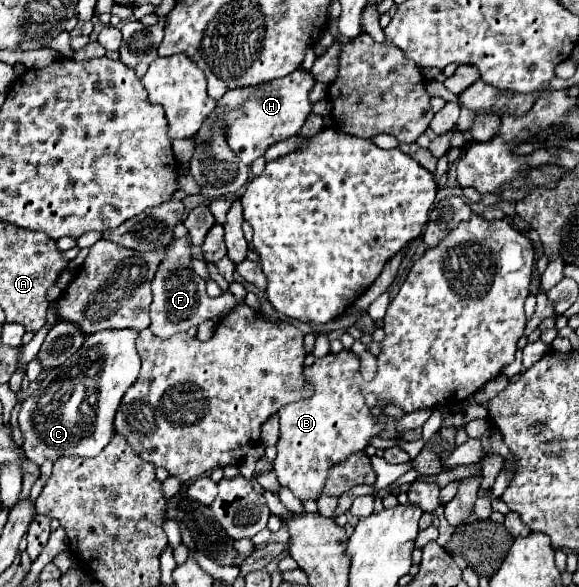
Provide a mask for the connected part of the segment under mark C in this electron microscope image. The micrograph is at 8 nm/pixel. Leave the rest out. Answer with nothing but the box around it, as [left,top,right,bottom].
[19,329,141,467]

